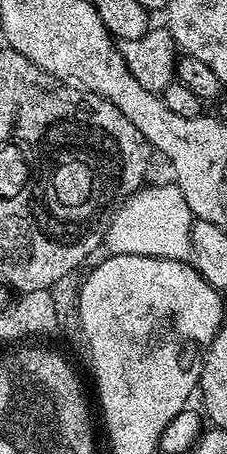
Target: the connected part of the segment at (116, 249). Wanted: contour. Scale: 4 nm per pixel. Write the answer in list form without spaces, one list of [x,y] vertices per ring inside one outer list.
[[[171,181],[160,187],[147,185],[130,195],[111,218],[105,248],[108,256],[133,254],[185,263],[190,260],[193,249],[192,222],[189,201],[185,201],[178,185]]]

